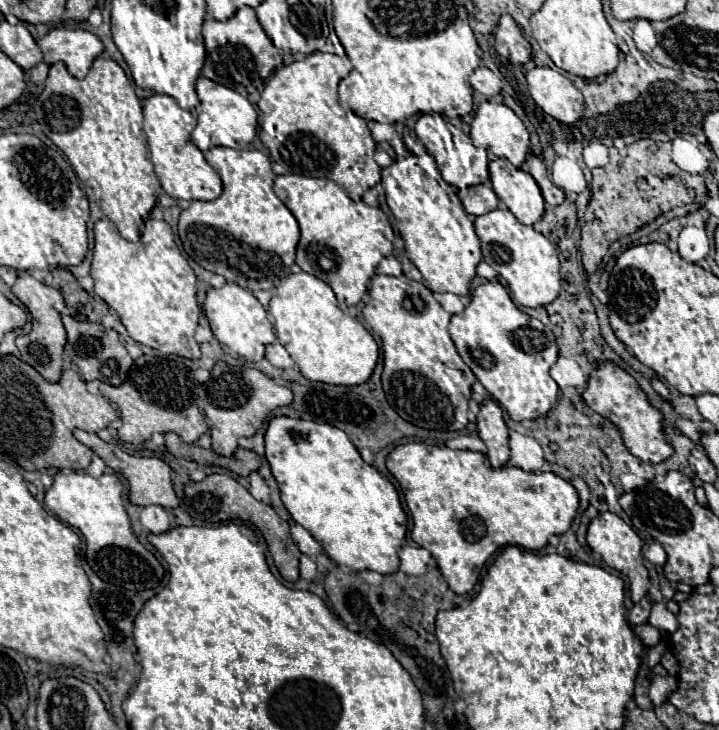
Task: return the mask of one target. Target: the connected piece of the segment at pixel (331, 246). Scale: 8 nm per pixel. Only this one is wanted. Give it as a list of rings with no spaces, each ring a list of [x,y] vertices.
[[[302,174],[276,176],[274,192],[300,224],[302,236],[296,264],[304,272],[324,278],[334,290],[340,308],[358,304],[368,290],[368,280],[374,276],[376,266],[393,250],[394,232],[388,216],[380,208],[352,202],[346,190],[328,178],[308,178]]]

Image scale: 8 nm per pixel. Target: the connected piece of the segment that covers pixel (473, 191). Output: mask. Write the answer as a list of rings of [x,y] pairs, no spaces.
[[[478,184],[458,190],[458,196],[464,204],[464,210],[472,216],[482,216],[490,210],[496,210],[500,206],[500,200],[490,184]]]

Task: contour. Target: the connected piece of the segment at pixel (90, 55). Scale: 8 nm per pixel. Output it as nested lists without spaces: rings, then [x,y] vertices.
[[[64,26],[52,28],[38,40],[38,46],[44,50],[46,64],[64,62],[68,72],[76,78],[84,78],[94,58],[104,52],[104,44],[96,34]]]

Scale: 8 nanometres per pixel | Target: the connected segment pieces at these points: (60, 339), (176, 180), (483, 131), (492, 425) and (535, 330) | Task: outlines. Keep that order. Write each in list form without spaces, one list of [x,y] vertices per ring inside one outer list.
[[[20,274],[12,286],[12,292],[26,304],[26,308],[32,314],[32,330],[28,332],[28,336],[24,334],[16,338],[20,360],[28,362],[30,366],[36,366],[36,370],[40,370],[44,380],[58,382],[62,374],[62,350],[66,344],[66,330],[60,320],[60,308],[64,308],[62,294],[56,288],[50,288],[40,280],[32,278],[30,274]]]
[[[152,94],[146,104],[143,104],[144,130],[151,162],[154,164],[154,172],[166,190],[168,196],[176,200],[214,200],[222,194],[222,180],[216,174],[216,170],[204,160],[203,152],[208,150],[206,142],[204,148],[196,148],[190,140],[192,130],[198,126],[198,106],[186,110],[176,104],[172,96],[166,94]]]
[[[482,102],[478,106],[476,116],[470,124],[470,138],[472,138],[474,146],[484,148],[498,158],[510,160],[516,168],[526,160],[526,156],[530,152],[530,134],[526,130],[524,122],[508,106],[496,104],[496,102]]]
[[[484,400],[480,404],[480,412],[476,418],[478,426],[478,436],[486,444],[488,460],[494,468],[506,466],[510,458],[510,448],[508,448],[508,428],[502,418],[502,410],[494,400]]]
[[[498,280],[486,282],[472,292],[470,306],[450,318],[448,332],[460,358],[512,420],[540,418],[556,404],[558,384],[550,376],[550,366],[558,356],[554,334],[540,320],[520,312]]]

